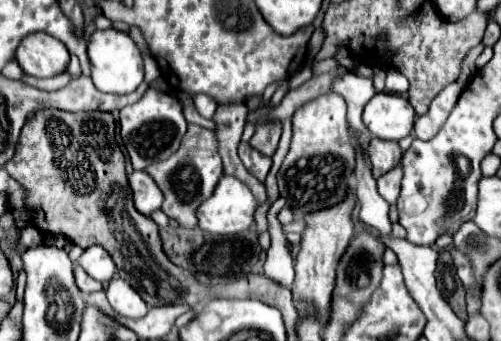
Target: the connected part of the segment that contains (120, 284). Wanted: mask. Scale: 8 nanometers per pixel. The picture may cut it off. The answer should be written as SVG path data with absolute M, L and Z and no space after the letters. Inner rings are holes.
M114 277L110 281L106 287L106 299L118 315L124 315L128 319L140 319L148 313L148 305L124 279Z

